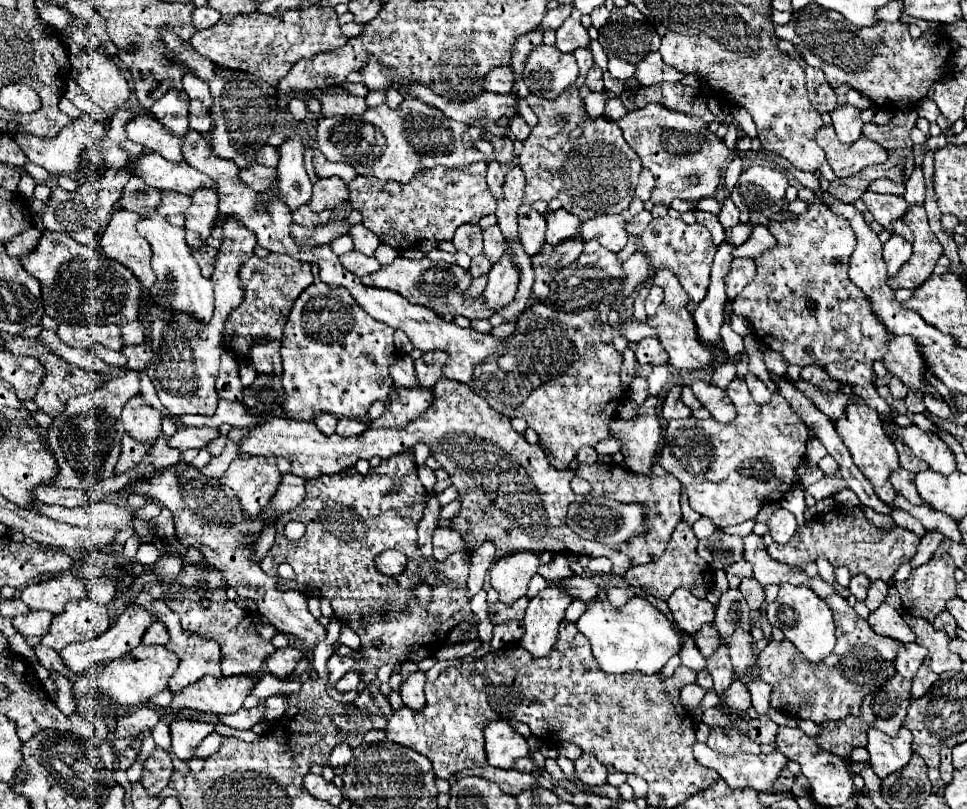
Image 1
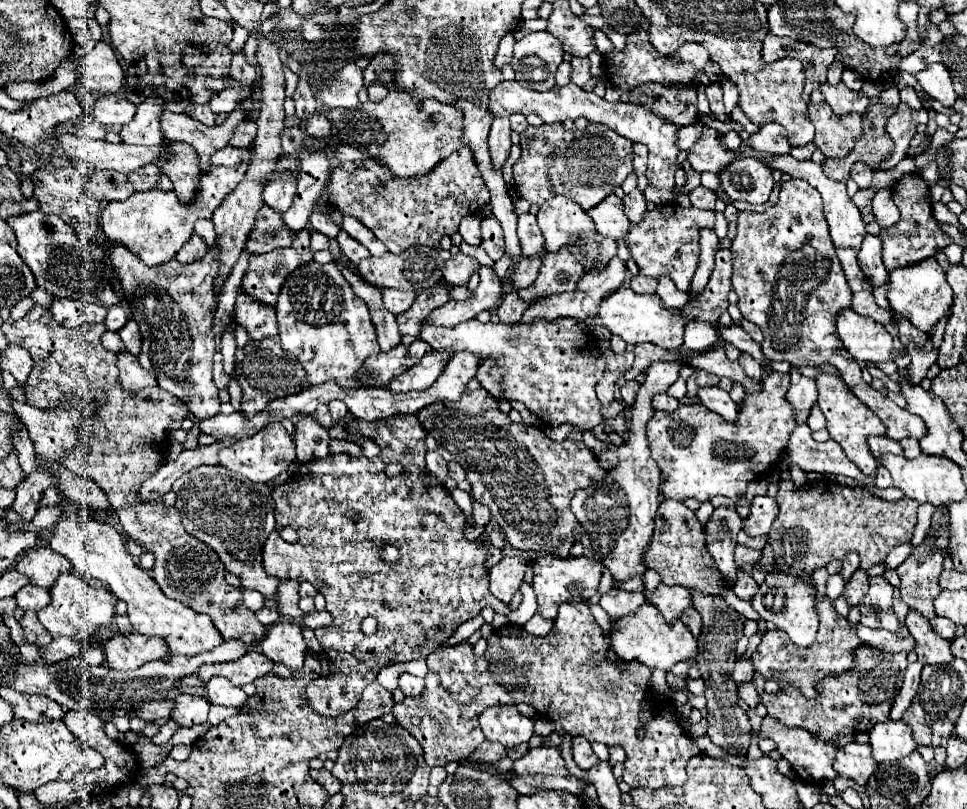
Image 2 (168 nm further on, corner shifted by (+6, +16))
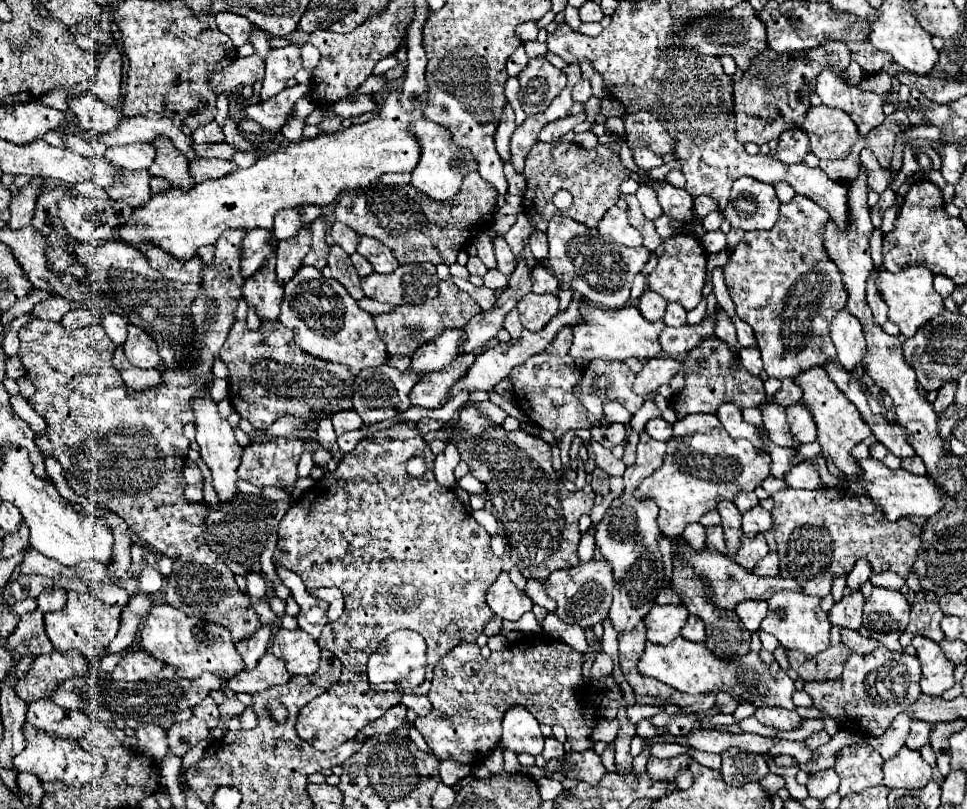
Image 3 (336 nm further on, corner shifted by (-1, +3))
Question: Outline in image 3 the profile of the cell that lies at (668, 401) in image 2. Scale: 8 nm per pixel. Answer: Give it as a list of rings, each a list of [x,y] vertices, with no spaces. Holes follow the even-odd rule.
[[[650,419],[646,423],[646,433],[656,441],[668,441],[672,439],[672,425],[664,419]]]

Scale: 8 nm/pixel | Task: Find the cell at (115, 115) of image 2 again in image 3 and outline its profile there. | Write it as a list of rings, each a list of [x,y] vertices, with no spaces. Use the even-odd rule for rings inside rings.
[[[92,91],[74,95],[68,101],[68,109],[74,113],[78,127],[92,129],[98,133],[106,133],[106,131],[118,127],[120,117],[122,117],[122,113],[118,109],[104,105],[102,101],[96,101],[96,97],[92,97]]]

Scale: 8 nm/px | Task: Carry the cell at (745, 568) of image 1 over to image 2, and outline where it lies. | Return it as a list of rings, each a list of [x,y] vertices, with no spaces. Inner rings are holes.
[[[737,546],[735,550],[735,564],[745,566],[745,564],[755,564],[761,558],[759,550],[751,550],[747,546]]]

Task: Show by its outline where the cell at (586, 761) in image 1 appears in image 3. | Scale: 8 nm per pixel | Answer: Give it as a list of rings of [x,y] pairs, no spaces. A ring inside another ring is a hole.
[[[586,749],[580,753],[568,751],[560,759],[560,773],[570,777],[570,779],[578,779],[578,781],[586,781],[590,785],[598,785],[598,781],[606,773],[606,769],[602,765],[600,755],[594,753],[594,749]]]

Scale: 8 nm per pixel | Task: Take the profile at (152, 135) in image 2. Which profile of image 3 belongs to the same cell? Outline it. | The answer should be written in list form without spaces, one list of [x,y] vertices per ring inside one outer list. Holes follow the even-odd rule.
[[[134,143],[134,145],[120,145],[120,147],[106,149],[104,159],[108,159],[110,165],[116,165],[120,169],[140,171],[152,165],[154,155],[156,149],[150,143]]]

